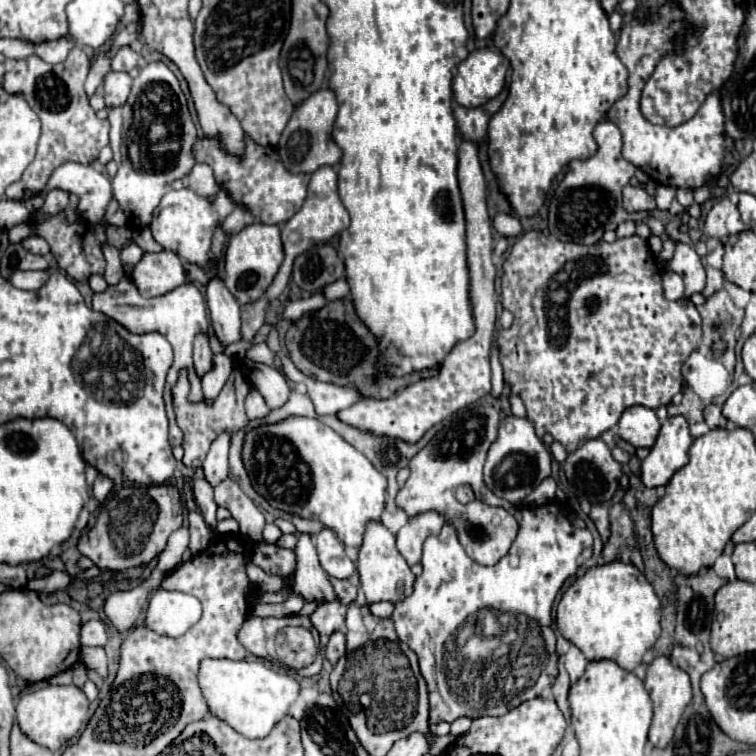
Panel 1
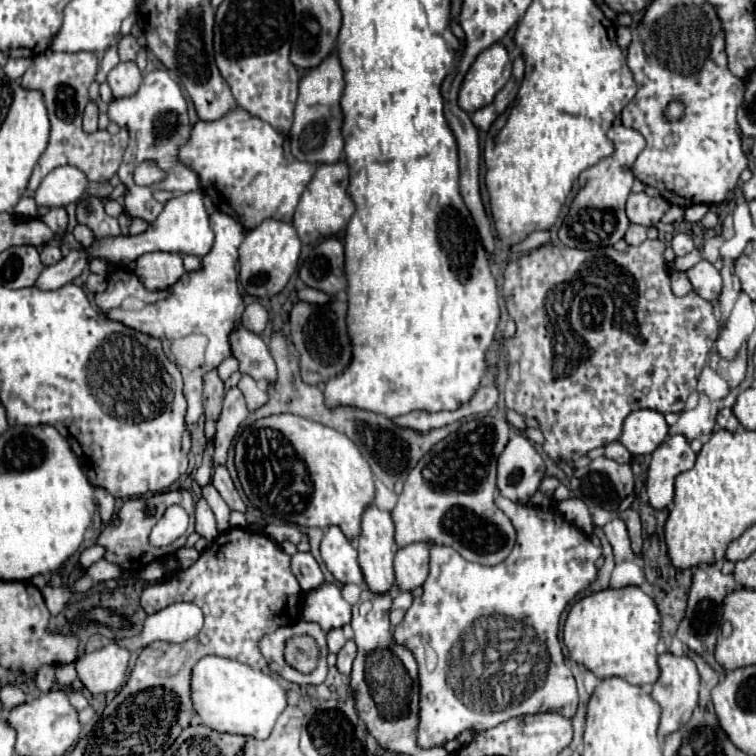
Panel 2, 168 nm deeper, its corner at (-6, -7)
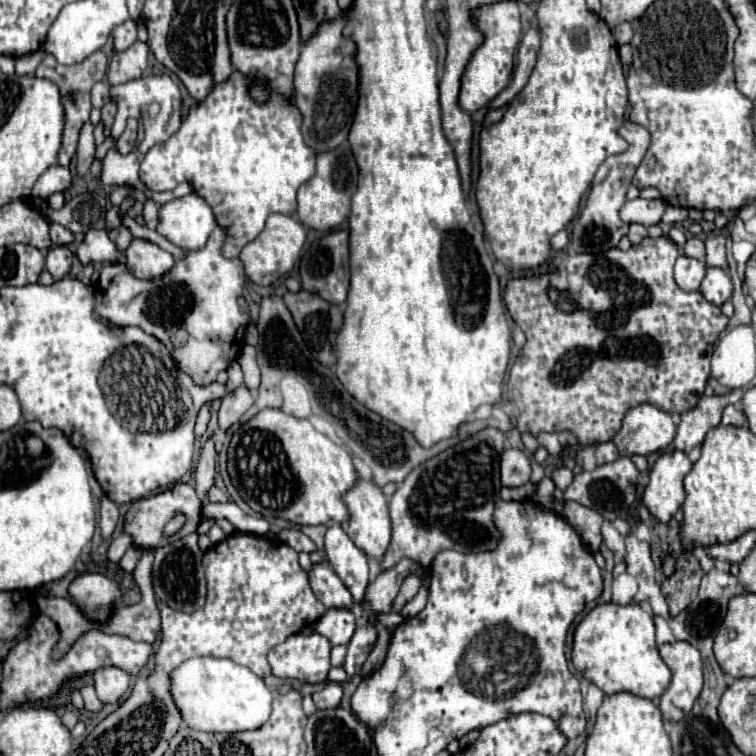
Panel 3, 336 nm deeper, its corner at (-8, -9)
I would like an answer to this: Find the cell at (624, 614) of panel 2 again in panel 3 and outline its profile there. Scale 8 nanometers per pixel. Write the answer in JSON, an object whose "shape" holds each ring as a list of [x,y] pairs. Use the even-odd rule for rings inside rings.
{"shape":[[[605,603],[589,611],[575,629],[571,661],[575,669],[605,695],[631,691],[633,695],[643,695],[643,699],[655,699],[663,695],[671,683],[671,671],[657,651],[653,615],[641,605]]]}

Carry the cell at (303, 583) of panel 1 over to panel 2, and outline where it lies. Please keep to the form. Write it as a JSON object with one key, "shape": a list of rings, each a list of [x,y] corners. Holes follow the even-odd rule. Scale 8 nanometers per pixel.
{"shape":[[[325,583],[321,589],[313,589],[313,593],[303,593],[301,619],[321,625],[327,633],[329,629],[349,623],[351,605],[343,599],[339,585]]]}

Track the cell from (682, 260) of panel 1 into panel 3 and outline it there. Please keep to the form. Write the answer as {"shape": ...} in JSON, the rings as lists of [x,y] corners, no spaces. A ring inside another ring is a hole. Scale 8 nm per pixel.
{"shape":[[[709,267],[705,279],[703,279],[701,287],[699,287],[699,291],[703,293],[703,297],[709,303],[715,303],[715,305],[721,307],[733,295],[733,281],[731,281],[731,277],[723,269]]]}

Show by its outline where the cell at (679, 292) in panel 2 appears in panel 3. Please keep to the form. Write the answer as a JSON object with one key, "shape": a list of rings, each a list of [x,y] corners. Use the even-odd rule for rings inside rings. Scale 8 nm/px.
{"shape":[[[681,255],[674,265],[674,279],[685,291],[697,291],[705,273],[707,273],[707,265],[687,255]]]}

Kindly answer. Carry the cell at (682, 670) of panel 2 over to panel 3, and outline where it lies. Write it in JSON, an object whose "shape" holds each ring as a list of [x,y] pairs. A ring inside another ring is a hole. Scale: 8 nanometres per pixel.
{"shape":[[[675,641],[659,645],[659,653],[673,673],[669,689],[661,695],[663,719],[679,721],[691,711],[695,699],[703,687],[703,663],[701,655],[691,643]]]}

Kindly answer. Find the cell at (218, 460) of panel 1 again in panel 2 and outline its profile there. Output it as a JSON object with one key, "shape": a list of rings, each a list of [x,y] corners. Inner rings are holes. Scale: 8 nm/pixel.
{"shape":[[[233,387],[227,391],[221,417],[217,421],[217,433],[215,433],[215,455],[213,455],[213,465],[225,465],[227,463],[227,451],[233,443],[233,437],[247,417],[247,405],[243,399],[243,393]]]}

